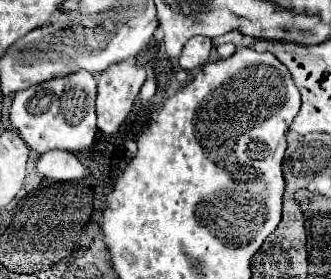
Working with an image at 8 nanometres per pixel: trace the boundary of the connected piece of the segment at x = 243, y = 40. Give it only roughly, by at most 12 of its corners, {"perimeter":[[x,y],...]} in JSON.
{"perimeter":[[240,31],[214,37],[214,45],[234,43],[236,47],[254,47],[260,37],[248,37]]}

